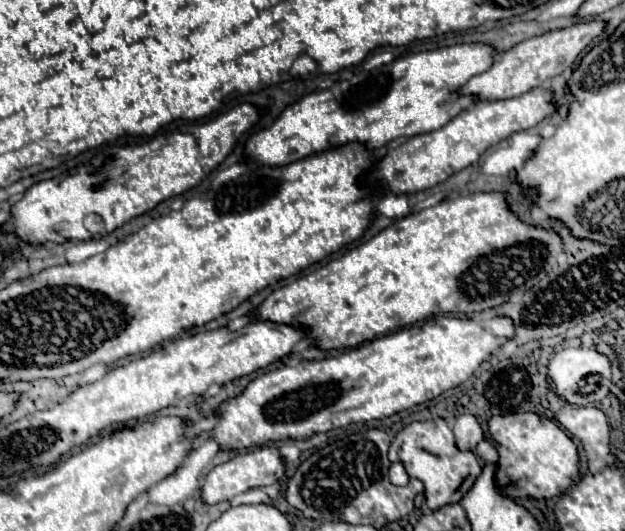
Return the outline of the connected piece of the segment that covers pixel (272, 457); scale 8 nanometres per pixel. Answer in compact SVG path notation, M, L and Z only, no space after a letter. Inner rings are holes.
M256 447L248 453L240 453L236 457L232 457L230 461L216 465L206 477L204 477L204 485L202 485L202 501L206 505L216 505L222 501L230 501L232 497L252 489L252 487L264 487L264 485L272 485L276 483L280 477L284 475L284 461L278 455L278 451L274 447Z

